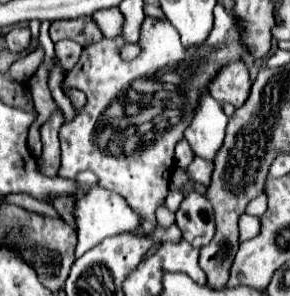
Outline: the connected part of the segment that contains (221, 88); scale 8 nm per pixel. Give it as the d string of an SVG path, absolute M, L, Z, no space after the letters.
M244 62L228 64L220 70L220 74L210 84L210 96L214 96L220 104L230 102L234 108L242 106L250 94L252 80Z

